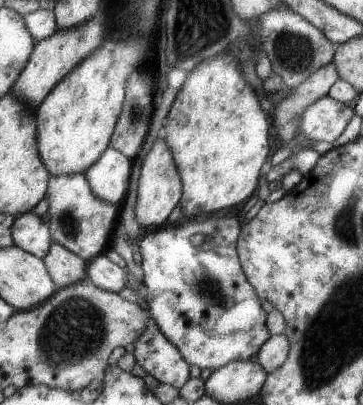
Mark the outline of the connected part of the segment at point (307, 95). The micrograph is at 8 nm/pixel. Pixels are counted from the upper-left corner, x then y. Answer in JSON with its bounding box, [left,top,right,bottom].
[270,61,339,144]

